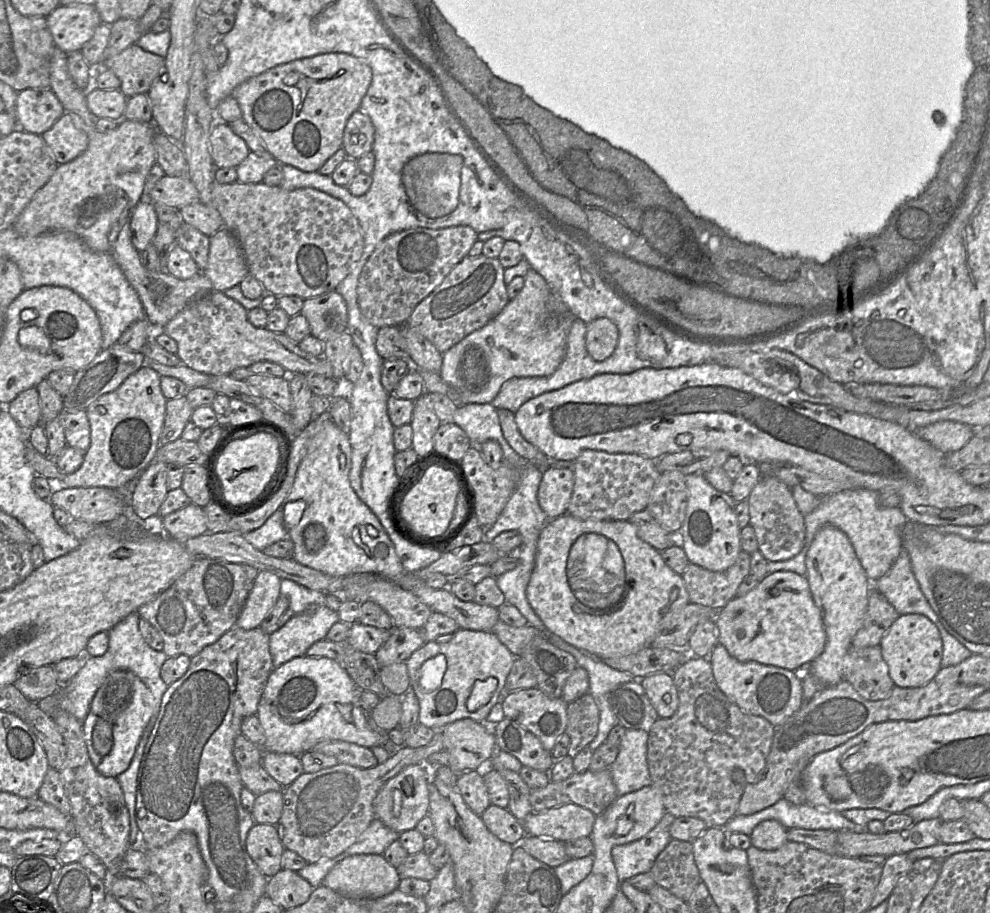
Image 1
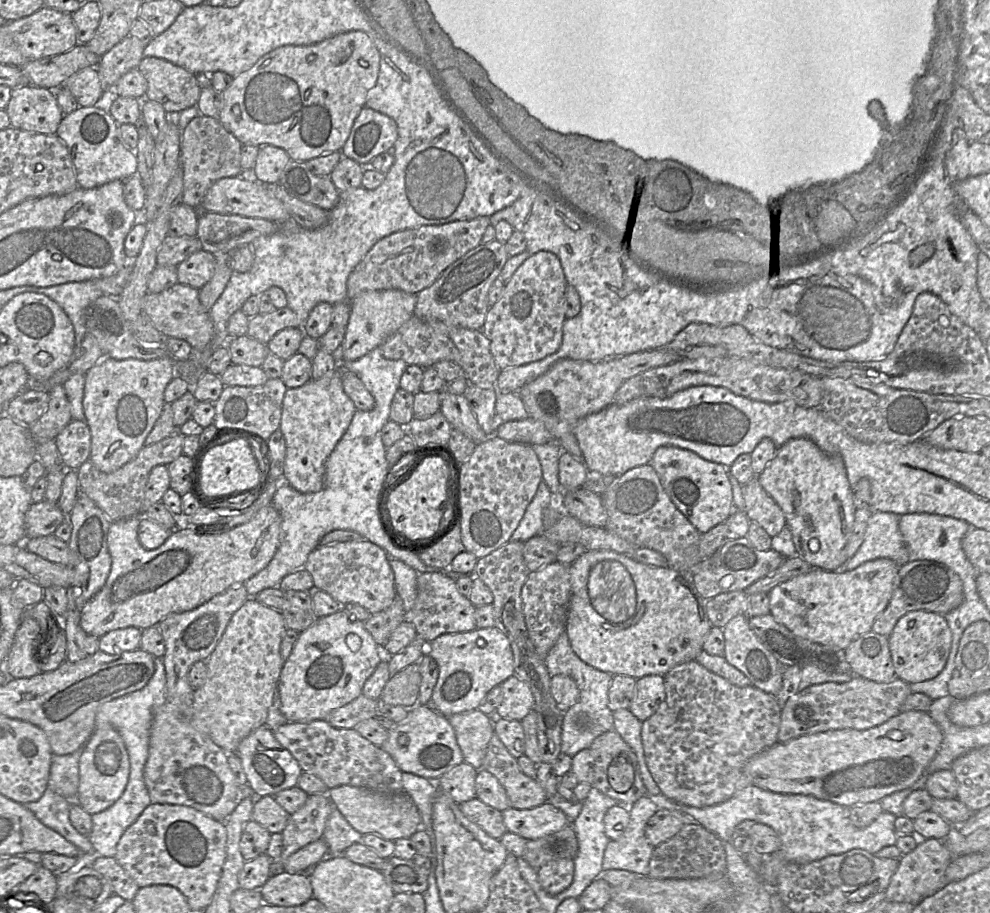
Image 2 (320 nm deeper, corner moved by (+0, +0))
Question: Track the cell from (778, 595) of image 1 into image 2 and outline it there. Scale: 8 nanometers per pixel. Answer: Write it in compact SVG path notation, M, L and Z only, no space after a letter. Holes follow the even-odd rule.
M880 558L846 572L813 568L806 574L777 585L769 592L770 614L778 623L800 637L845 650L855 638L871 631L875 619L887 607L899 567L890 559Z

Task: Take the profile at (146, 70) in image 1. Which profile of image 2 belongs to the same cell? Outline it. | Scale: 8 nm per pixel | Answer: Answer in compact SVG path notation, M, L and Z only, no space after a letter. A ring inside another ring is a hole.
M144 57L137 68L148 83L145 98L160 103L169 115L197 106L202 89L195 74L156 57Z

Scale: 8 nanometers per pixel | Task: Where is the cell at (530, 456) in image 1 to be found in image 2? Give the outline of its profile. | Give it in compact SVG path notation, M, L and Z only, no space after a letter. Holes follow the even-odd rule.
M412 316L381 346L382 355L388 360L403 360L408 365L429 368L435 363L449 360L457 363L465 372L469 383L481 388L494 388L501 370L490 350L490 341L482 330L449 326L442 322L426 322Z

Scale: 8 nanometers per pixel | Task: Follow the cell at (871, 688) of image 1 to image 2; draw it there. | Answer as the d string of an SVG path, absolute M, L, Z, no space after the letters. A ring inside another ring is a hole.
M869 631L855 638L845 649L845 658L858 677L878 683L889 683L897 677L884 635Z

